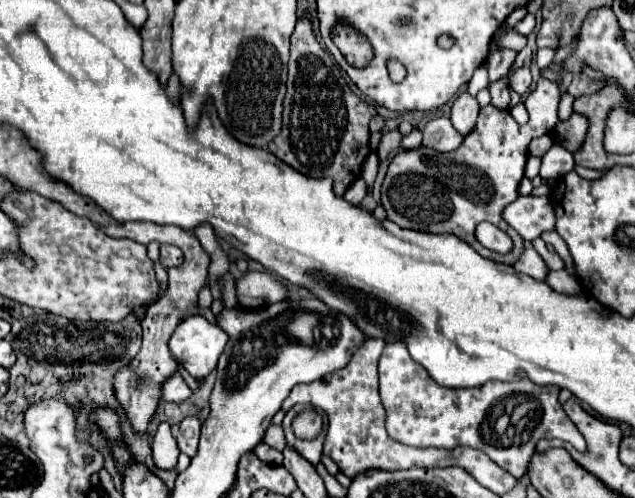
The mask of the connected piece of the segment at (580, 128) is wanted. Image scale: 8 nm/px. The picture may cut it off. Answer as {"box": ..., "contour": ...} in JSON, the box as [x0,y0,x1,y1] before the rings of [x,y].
{"box":[552,112,588,152],"contour":[[[574,112],[574,114],[566,120],[566,136],[564,136],[564,138],[560,136],[558,130],[552,132],[554,142],[560,144],[560,146],[564,146],[566,150],[574,152],[574,150],[578,150],[578,146],[582,146],[582,138],[586,138],[586,126],[588,126],[586,116]]]}

